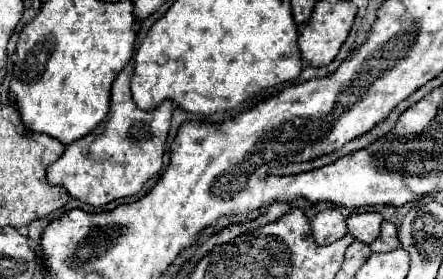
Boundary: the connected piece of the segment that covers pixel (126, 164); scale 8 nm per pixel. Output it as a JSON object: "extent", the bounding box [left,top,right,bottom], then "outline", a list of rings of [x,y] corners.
{"extent":[47,60,173,206],"outline":[[[133,60],[121,70],[121,74],[113,82],[111,112],[103,124],[103,130],[97,136],[93,136],[91,142],[89,142],[89,134],[87,134],[87,136],[75,140],[73,144],[69,144],[65,148],[63,156],[47,168],[47,180],[51,180],[57,186],[63,186],[69,192],[69,196],[73,196],[89,206],[103,206],[113,200],[137,194],[143,188],[143,184],[149,178],[153,178],[163,166],[163,154],[165,154],[165,142],[167,142],[169,120],[171,120],[171,112],[173,112],[173,102],[165,100],[153,110],[141,110],[133,102],[133,96],[131,96],[131,88],[129,88],[131,76],[133,76]]]}

